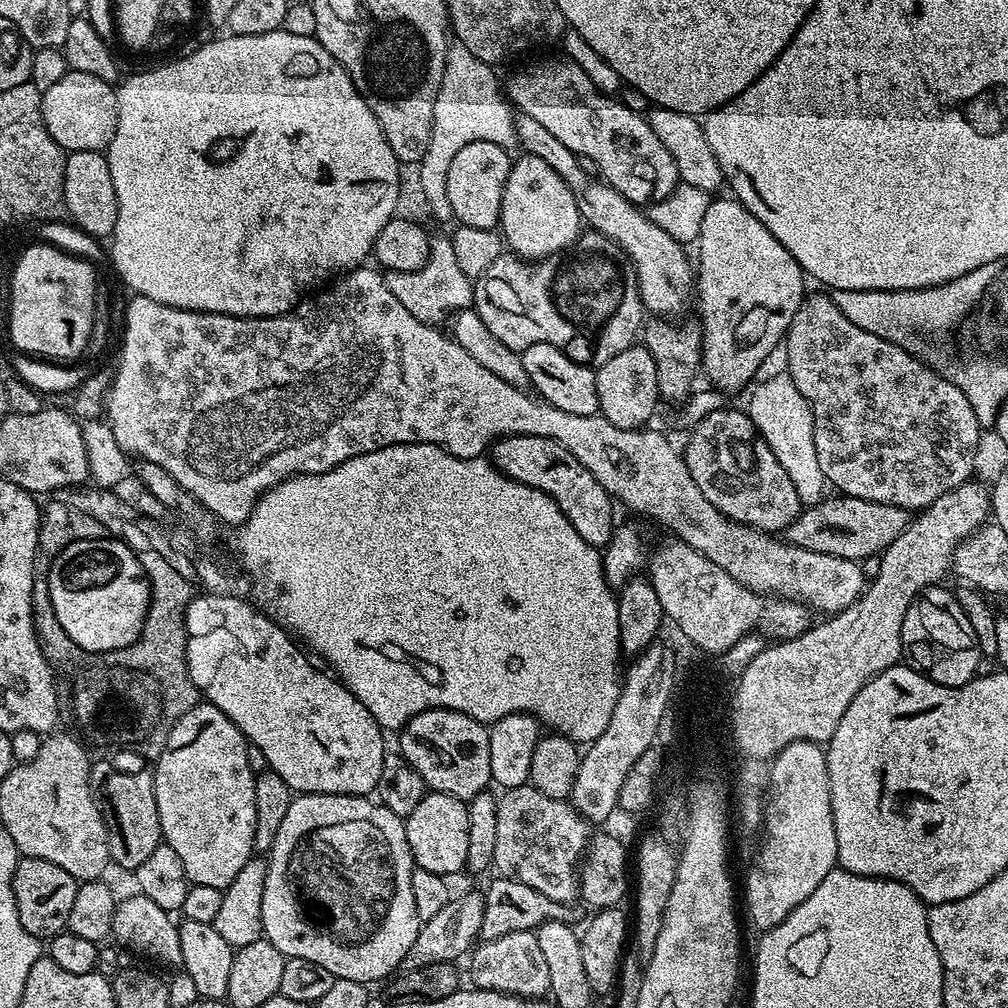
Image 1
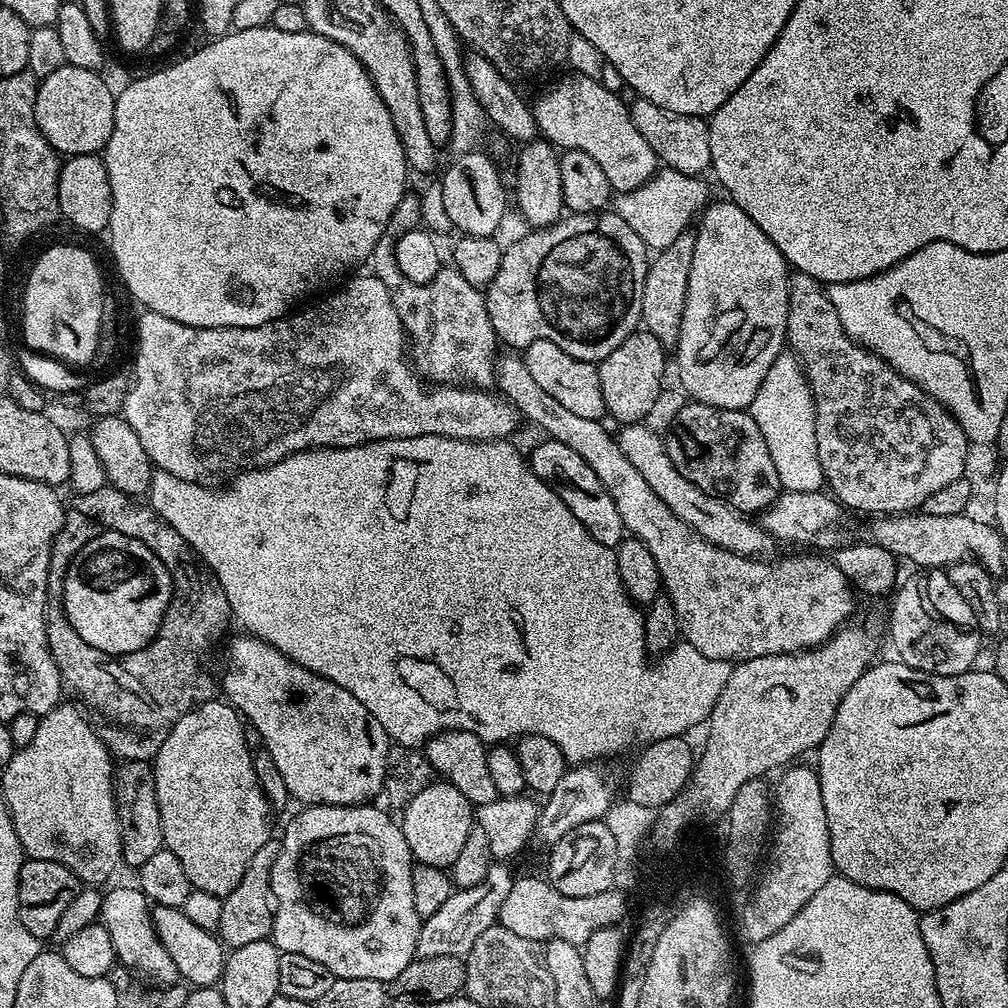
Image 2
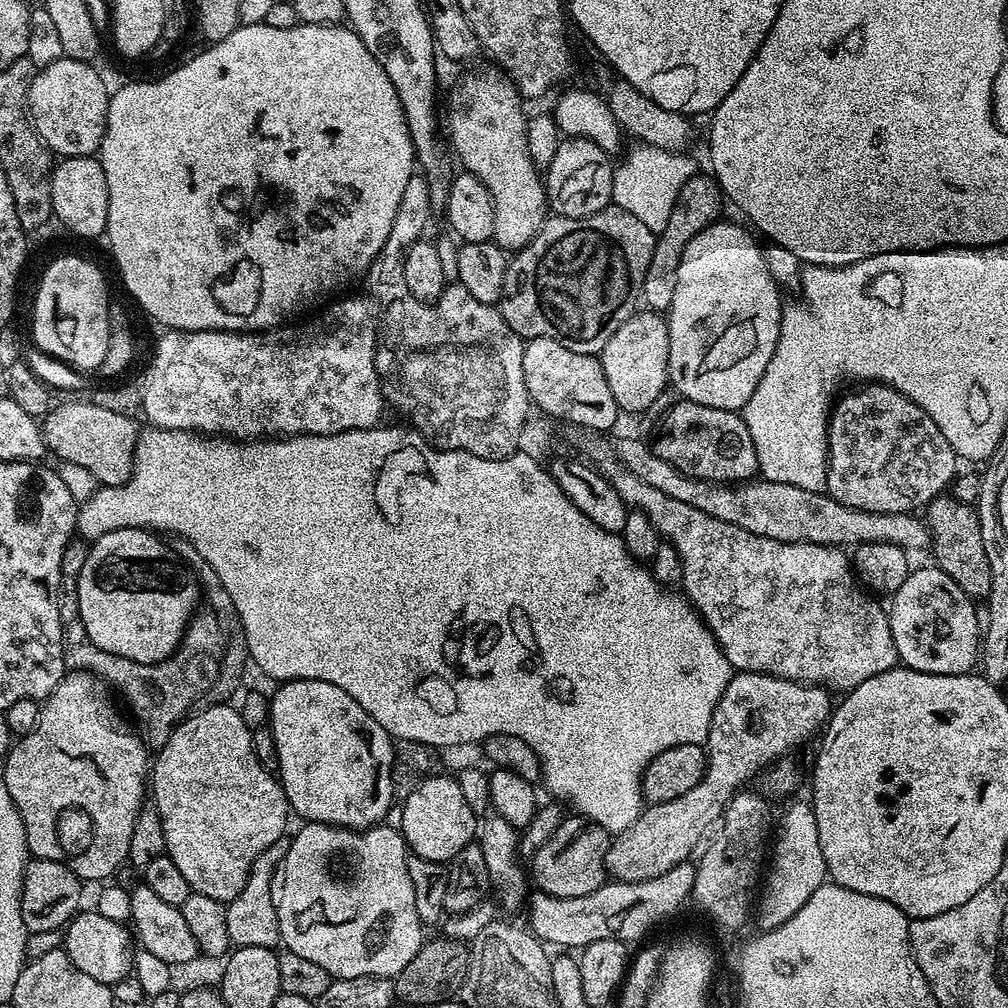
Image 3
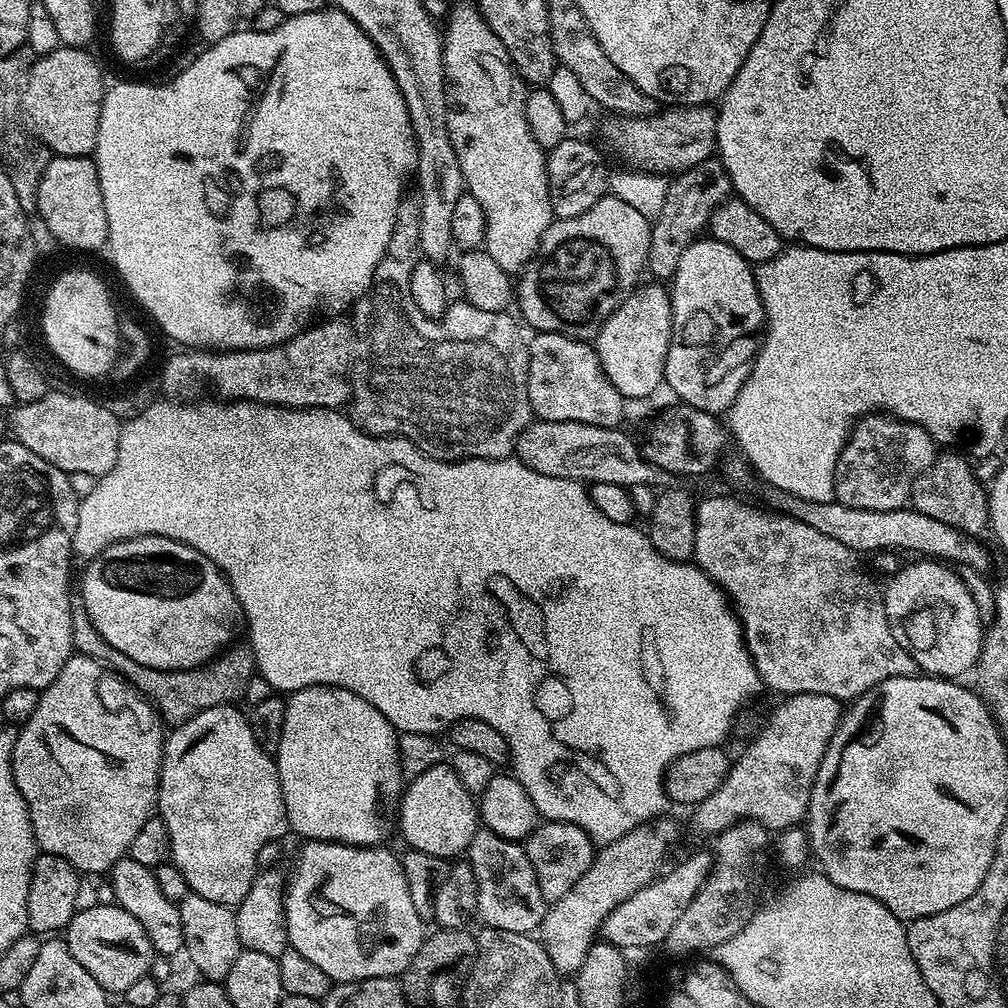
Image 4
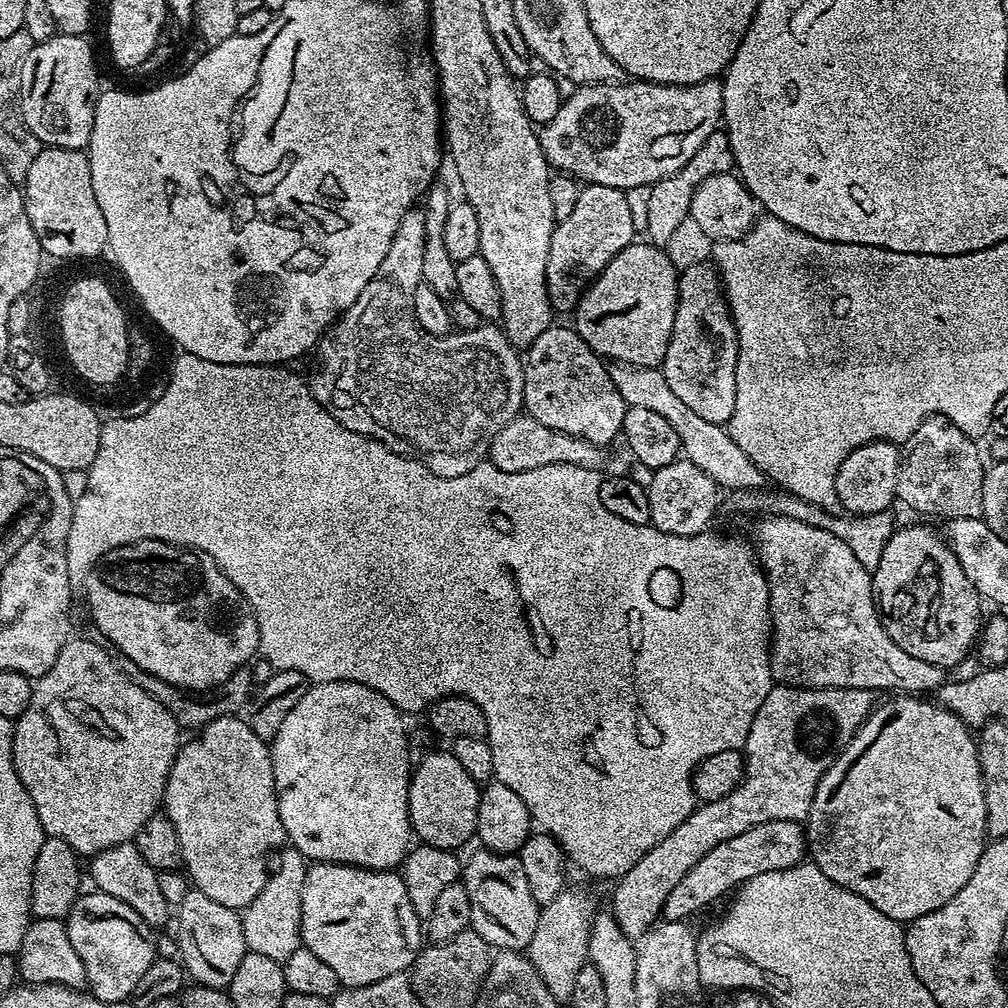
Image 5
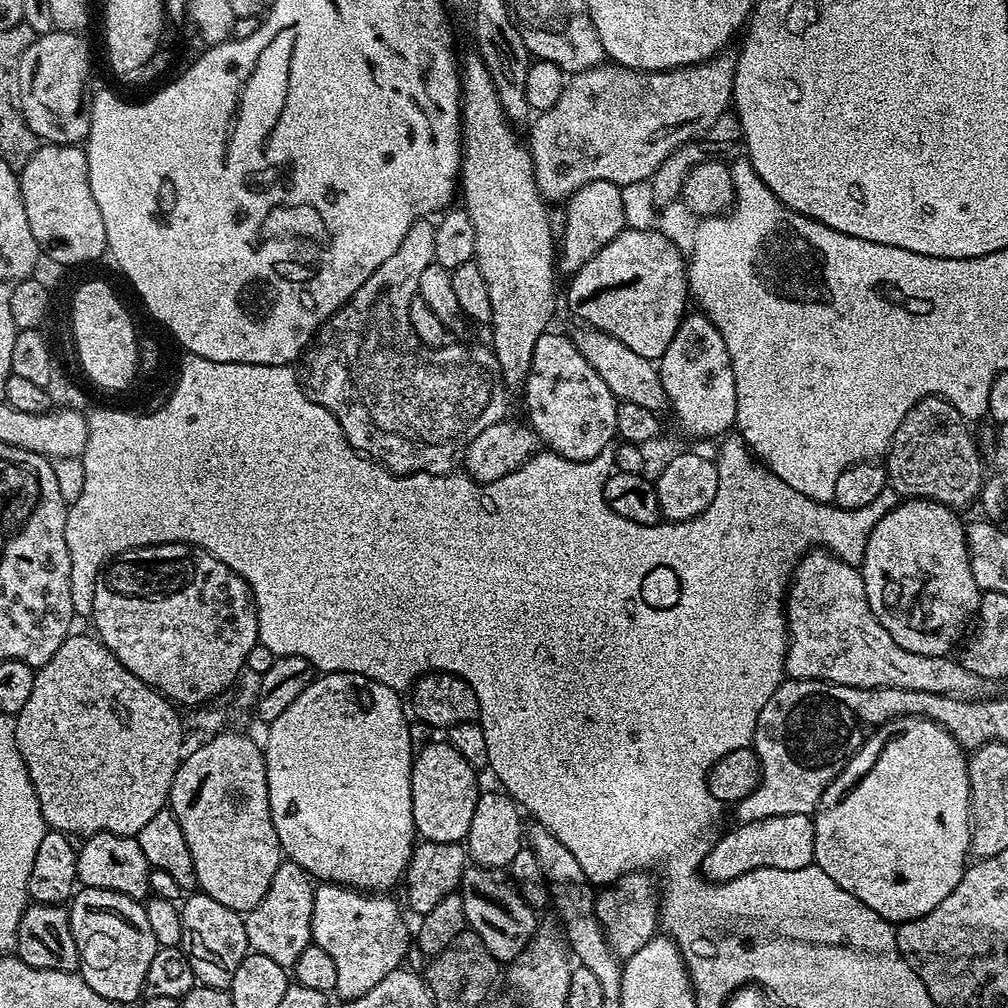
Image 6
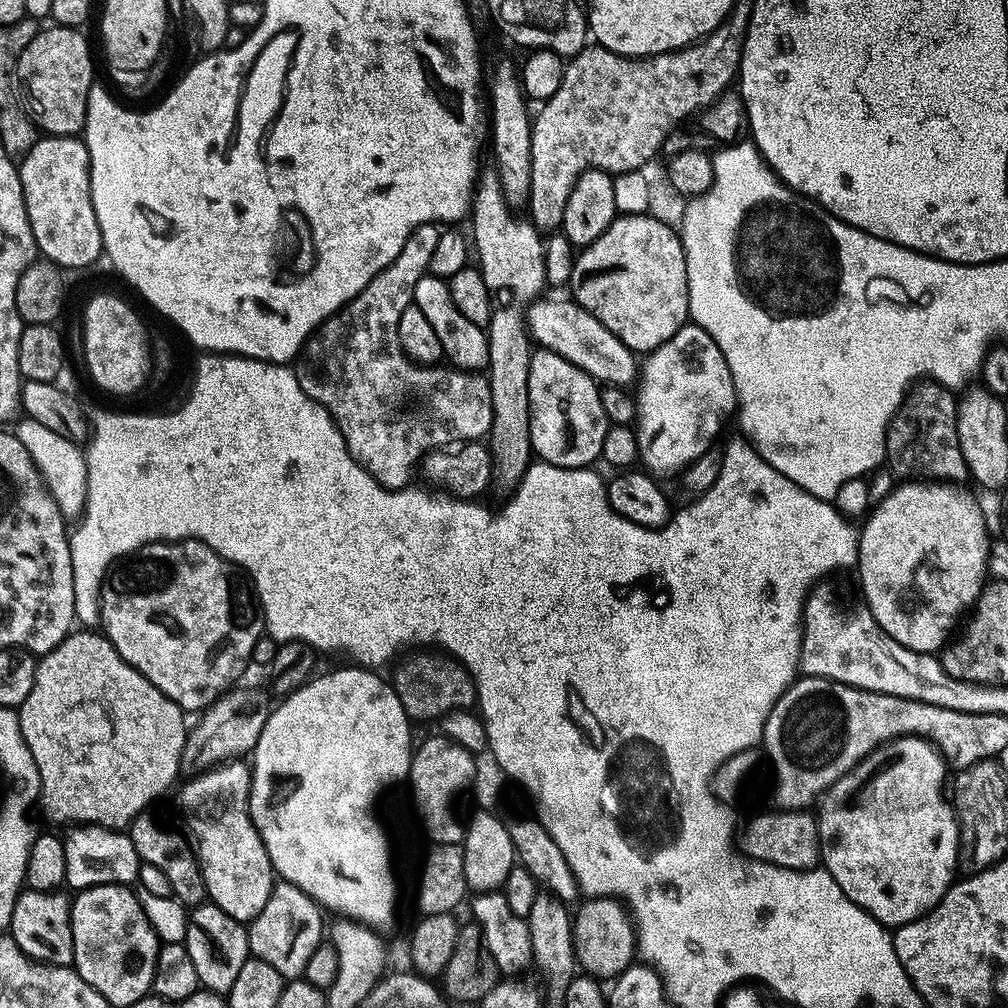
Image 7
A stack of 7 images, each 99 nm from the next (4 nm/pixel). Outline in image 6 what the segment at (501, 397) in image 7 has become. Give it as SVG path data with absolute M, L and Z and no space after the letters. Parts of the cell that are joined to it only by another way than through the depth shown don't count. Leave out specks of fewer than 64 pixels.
M478 54L463 57L460 73L460 91L462 103L460 118L462 121L462 163L459 179L462 181L463 207L470 222L474 222L476 255L474 262L486 278L492 307L492 341L490 347L496 357L502 357L499 365L499 379L504 379L503 387L523 389L530 374L530 362L534 358L534 346L538 338L549 331L552 311L556 308L556 284L552 279L558 276L558 252L547 226L549 209L536 185L536 171L532 168L532 154L527 147L520 145L516 137L517 130L505 116L490 70Z

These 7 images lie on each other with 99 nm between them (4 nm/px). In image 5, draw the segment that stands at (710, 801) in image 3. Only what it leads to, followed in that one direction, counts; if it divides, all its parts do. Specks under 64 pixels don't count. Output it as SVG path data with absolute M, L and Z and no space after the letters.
M571 890L560 892L554 902L540 908L538 926L534 926L534 938L530 938L526 955L558 1002L572 999L574 978L578 978L578 970L584 968L588 958L588 930L593 916L591 898L584 892Z

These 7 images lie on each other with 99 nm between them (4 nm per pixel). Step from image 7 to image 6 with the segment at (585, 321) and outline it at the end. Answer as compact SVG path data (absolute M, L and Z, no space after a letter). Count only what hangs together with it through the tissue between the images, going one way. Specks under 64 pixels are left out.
M584 326L579 330L581 332L571 333L572 343L580 351L582 358L586 358L586 362L590 362L594 370L598 370L602 382L610 386L617 401L634 402L634 406L646 406L646 410L654 413L659 413L660 407L665 407L666 397L660 382L660 370L653 361L642 358L642 354L634 354L630 346L622 346L618 338L600 332L597 328Z

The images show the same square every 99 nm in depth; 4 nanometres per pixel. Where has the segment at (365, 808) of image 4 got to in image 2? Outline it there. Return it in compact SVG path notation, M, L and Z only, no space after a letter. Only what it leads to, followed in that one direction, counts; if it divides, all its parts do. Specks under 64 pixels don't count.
M239 634L232 640L236 649L232 660L224 664L222 692L247 723L262 734L263 749L268 751L286 782L286 790L293 801L301 800L304 806L329 804L330 806L354 806L368 804L381 795L387 776L387 758L390 741L382 722L350 694L334 682L298 666L274 646L264 643L251 634Z

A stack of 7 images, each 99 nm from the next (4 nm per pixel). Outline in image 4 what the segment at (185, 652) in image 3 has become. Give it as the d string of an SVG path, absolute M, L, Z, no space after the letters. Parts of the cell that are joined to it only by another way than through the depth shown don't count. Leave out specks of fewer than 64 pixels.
M80 602L73 603L72 606L72 642L79 655L94 658L115 675L127 680L129 685L156 709L161 721L168 726L184 724L202 710L210 710L214 706L235 705L236 699L239 701L243 697L246 682L250 682L250 678L257 675L256 659L251 643L248 642L233 643L201 668L167 672L136 664L134 658L126 658L126 654L114 650L110 642L106 642L106 638L98 634L98 630L90 622L88 611Z

